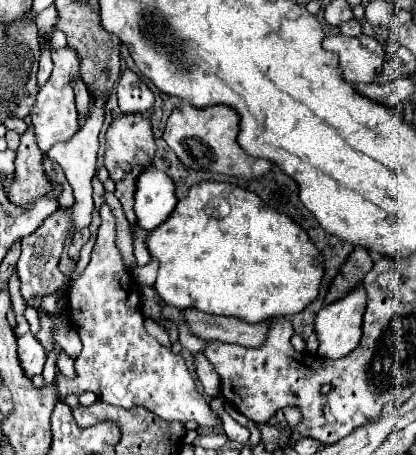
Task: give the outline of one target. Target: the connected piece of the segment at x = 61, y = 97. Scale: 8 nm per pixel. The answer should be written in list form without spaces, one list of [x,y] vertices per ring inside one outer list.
[[[66,46],[62,50],[52,50],[52,60],[54,60],[54,70],[52,70],[48,82],[40,88],[38,100],[30,114],[34,130],[36,130],[36,140],[38,140],[38,146],[42,148],[42,152],[48,152],[56,142],[70,140],[80,130],[78,112],[76,112],[76,104],[74,104],[74,90],[70,86],[72,74],[78,72],[78,56]]]

